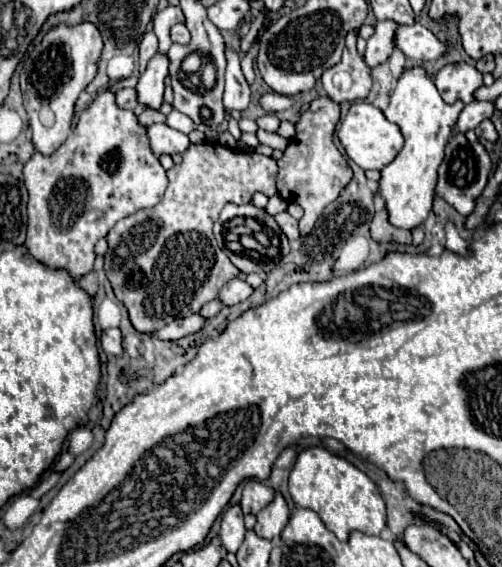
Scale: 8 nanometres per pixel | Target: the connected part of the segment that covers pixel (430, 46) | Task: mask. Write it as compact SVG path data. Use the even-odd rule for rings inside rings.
M420 22L412 26L398 26L394 34L394 46L404 52L406 58L422 62L422 60L436 60L446 54L446 46L438 42L438 38L426 30Z

